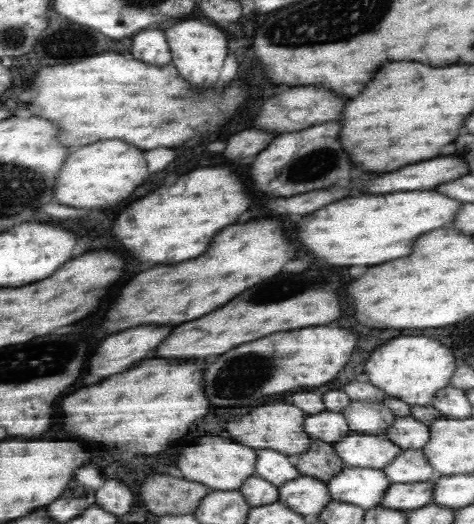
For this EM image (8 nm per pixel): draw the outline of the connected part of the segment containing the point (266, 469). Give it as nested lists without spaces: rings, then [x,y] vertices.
[[[259,449],[259,471],[255,471],[255,475],[263,479],[271,479],[271,483],[279,487],[299,477],[300,473],[287,455],[271,449]]]

